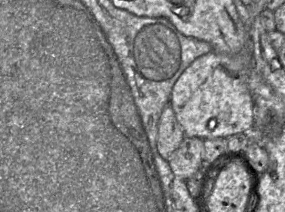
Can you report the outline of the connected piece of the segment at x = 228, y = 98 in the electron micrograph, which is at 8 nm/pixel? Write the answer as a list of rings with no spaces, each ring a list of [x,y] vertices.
[[[210,51],[195,59],[176,81],[170,105],[185,136],[203,140],[249,133],[254,126],[254,102],[248,88],[252,53],[225,54]]]

